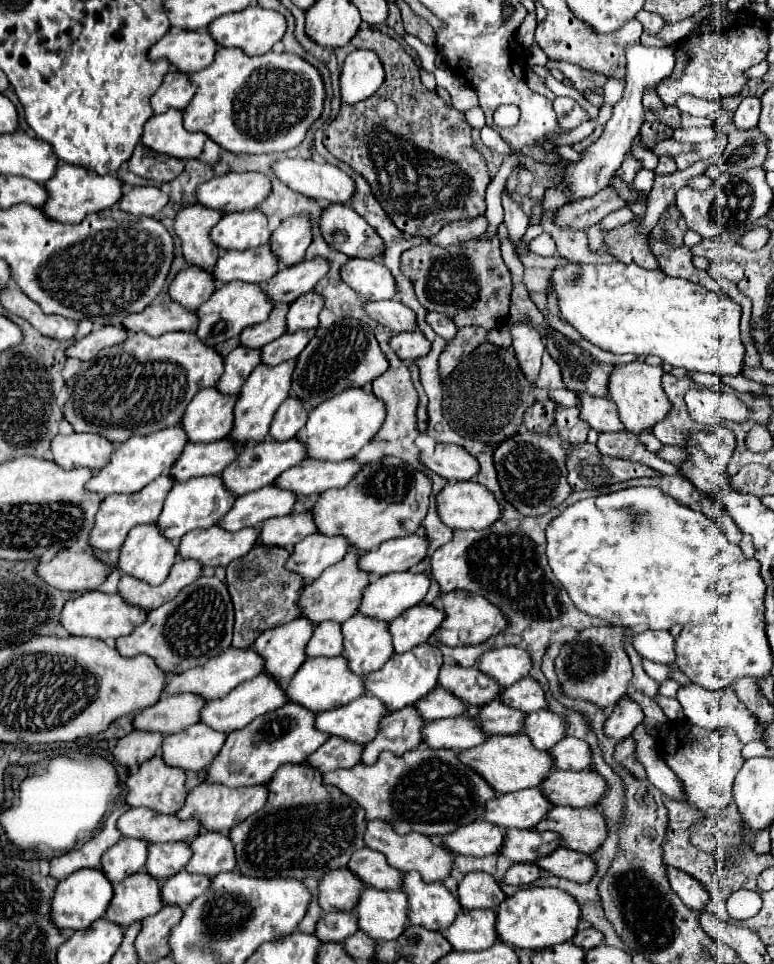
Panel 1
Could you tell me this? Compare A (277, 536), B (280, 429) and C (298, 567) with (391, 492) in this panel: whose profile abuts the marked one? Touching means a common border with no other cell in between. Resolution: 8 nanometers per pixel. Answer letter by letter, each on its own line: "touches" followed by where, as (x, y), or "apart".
A: touches (312, 521)
B: apart
C: touches (334, 536)

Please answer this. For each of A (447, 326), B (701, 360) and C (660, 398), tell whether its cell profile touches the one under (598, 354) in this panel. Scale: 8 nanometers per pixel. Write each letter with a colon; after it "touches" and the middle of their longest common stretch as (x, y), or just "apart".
A: apart
B: touches (607, 350)
C: touches (625, 363)

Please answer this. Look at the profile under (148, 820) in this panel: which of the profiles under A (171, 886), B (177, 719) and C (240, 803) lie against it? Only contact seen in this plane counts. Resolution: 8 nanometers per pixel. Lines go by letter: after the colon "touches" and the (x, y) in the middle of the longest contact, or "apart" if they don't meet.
A: apart
B: apart
C: touches (188, 819)

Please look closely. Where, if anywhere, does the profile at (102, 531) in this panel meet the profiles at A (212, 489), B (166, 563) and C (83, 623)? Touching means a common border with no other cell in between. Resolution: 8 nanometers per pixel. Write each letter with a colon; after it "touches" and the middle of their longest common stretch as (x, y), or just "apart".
A: touches (163, 502)
B: touches (131, 529)
C: apart

